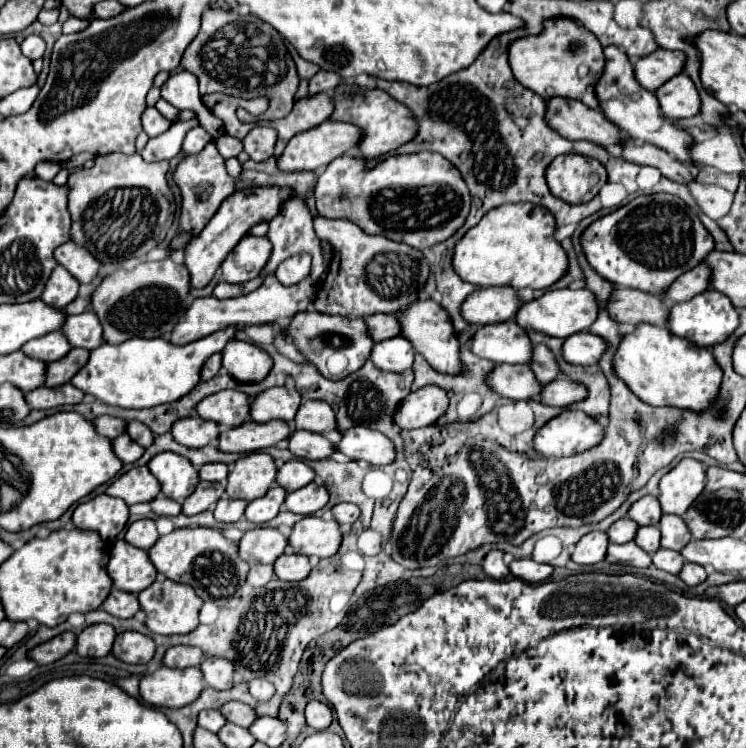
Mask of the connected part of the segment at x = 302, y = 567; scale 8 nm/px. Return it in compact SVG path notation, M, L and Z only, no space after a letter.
M281 554L275 560L273 568L279 580L303 580L311 572L309 558L299 554Z

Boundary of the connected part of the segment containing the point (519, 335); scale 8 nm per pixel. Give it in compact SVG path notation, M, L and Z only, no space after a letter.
M507 320L507 322L489 324L489 326L479 328L479 332L475 336L471 336L469 350L475 356L491 360L495 364L527 364L529 362L529 354L531 354L531 342L527 338L525 328L517 326L513 320Z

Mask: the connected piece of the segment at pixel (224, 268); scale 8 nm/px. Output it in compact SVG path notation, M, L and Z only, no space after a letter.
M245 236L233 248L233 252L221 264L221 274L225 282L241 284L251 278L257 278L269 260L271 242L259 236Z

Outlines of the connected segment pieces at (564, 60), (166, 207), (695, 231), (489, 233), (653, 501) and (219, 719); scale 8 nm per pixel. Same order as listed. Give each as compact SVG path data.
M545 20L543 30L537 36L525 36L509 44L509 64L517 82L545 100L553 96L563 96L579 100L589 108L597 108L595 90L591 92L591 88L595 88L603 72L605 56L595 34L589 32L579 20Z
M107 154L97 156L93 168L77 168L69 174L69 212L71 212L71 240L85 246L101 264L123 264L127 260L143 258L149 250L159 246L175 218L175 200L171 202L165 190L171 190L167 184L169 162L147 164L141 154Z
M671 194L633 198L629 204L597 218L583 230L579 242L587 262L605 280L649 294L661 294L677 276L701 264L705 254L713 250L713 238L701 226L697 214Z
M529 202L503 204L489 210L481 222L453 248L453 270L465 282L475 286L509 286L509 288L547 288L567 270L567 256L553 238L555 220L549 210Z
M651 494L639 498L627 512L627 516L633 522L637 522L639 526L657 526L661 514L663 512L661 512L661 506L657 502L657 496L651 496Z
M201 710L199 716L197 716L197 726L209 730L209 732L217 732L221 730L221 726L225 724L227 720L221 716L219 710Z

